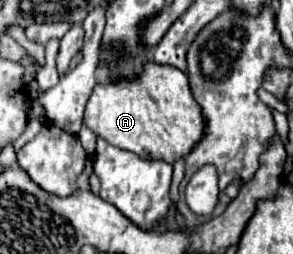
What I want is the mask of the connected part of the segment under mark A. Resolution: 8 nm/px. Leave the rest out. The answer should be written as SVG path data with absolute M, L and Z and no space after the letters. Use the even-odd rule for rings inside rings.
M148 62L138 80L96 84L84 114L84 124L110 144L130 150L140 158L154 158L174 164L204 138L206 118L194 100L188 76L178 68Z

